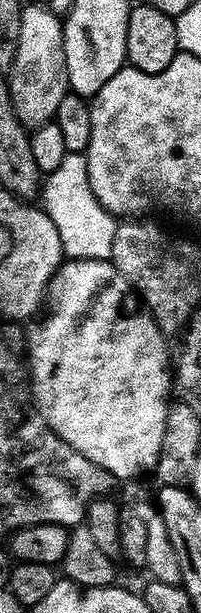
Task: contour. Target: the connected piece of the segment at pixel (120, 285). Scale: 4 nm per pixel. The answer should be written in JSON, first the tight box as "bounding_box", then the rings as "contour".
{"bounding_box":[36,259,172,481],"contour":[[[66,259],[62,266],[59,267],[58,272],[52,277],[50,286],[48,288],[48,307],[50,303],[50,316],[42,323],[42,332],[38,335],[38,363],[36,359],[36,367],[46,374],[46,399],[50,402],[50,411],[48,407],[48,415],[52,420],[53,426],[56,428],[62,438],[67,439],[77,451],[87,455],[92,461],[96,461],[96,465],[100,465],[107,471],[108,474],[113,475],[115,480],[122,481],[122,479],[134,479],[137,475],[142,475],[145,471],[153,472],[158,466],[158,462],[162,459],[162,450],[166,444],[166,433],[170,429],[170,413],[172,410],[172,402],[170,403],[170,387],[172,391],[172,360],[170,358],[170,348],[166,346],[166,338],[162,335],[162,330],[158,327],[158,322],[154,320],[149,314],[141,313],[142,315],[125,315],[122,312],[122,302],[126,299],[126,291],[128,292],[128,284],[126,278],[114,268],[114,264],[109,259]]]}

